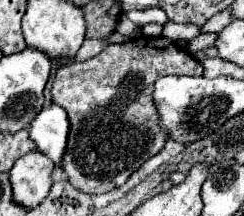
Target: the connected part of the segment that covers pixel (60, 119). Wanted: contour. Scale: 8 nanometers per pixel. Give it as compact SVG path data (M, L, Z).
M55 103L41 109L39 115L29 125L29 137L35 141L37 149L51 157L57 167L61 165L63 159L67 135L69 135L67 113Z

